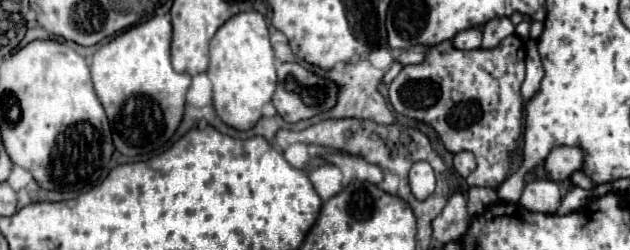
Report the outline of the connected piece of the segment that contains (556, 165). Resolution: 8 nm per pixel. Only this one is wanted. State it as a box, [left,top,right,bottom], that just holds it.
[544,147,584,181]

